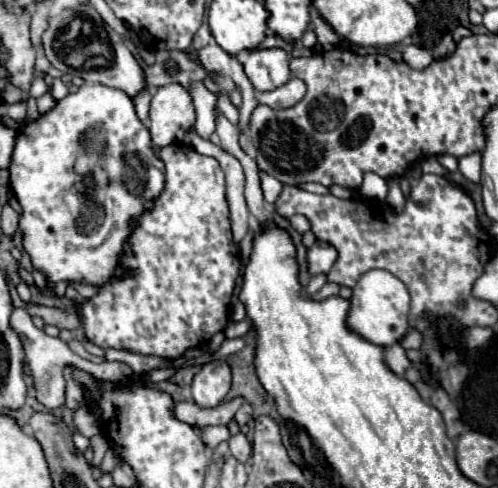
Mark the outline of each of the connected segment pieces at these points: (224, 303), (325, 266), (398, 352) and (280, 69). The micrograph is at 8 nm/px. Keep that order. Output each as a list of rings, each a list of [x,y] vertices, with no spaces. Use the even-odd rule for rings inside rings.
[[[172,142],[156,154],[164,162],[164,190],[154,198],[154,206],[142,212],[136,228],[128,236],[128,250],[122,252],[120,260],[122,272],[102,284],[96,296],[84,298],[80,310],[86,336],[99,347],[176,358],[188,348],[206,346],[216,332],[226,328],[228,304],[240,270],[240,258],[236,262],[238,250],[232,244],[224,172],[220,164],[214,158],[198,154],[184,142]]]
[[[316,242],[310,250],[308,250],[308,268],[312,274],[328,274],[332,264],[338,258],[338,250],[328,244],[328,242]]]
[[[400,344],[388,346],[384,350],[384,358],[386,358],[386,364],[392,368],[392,372],[396,372],[398,376],[402,376],[406,372],[406,368],[410,366],[410,360],[406,356],[406,350]]]
[[[252,50],[244,60],[246,76],[258,92],[274,90],[290,80],[288,54],[284,50]]]

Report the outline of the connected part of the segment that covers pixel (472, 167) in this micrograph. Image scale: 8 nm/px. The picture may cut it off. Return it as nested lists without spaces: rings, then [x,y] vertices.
[[[474,152],[464,158],[460,158],[460,172],[470,180],[470,182],[480,182],[480,164],[482,164],[482,154]]]

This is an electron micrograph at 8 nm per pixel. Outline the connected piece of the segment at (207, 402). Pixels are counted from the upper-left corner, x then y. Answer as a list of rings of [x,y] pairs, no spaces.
[[[208,362],[192,380],[192,400],[200,408],[216,408],[230,392],[232,372],[226,362]]]

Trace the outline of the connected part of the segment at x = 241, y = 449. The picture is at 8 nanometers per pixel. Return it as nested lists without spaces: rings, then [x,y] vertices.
[[[238,432],[236,436],[232,436],[232,438],[228,440],[228,444],[230,444],[230,454],[232,454],[238,462],[246,464],[248,458],[250,458],[250,454],[252,454],[252,446],[250,446],[248,438],[246,438],[242,432]]]

